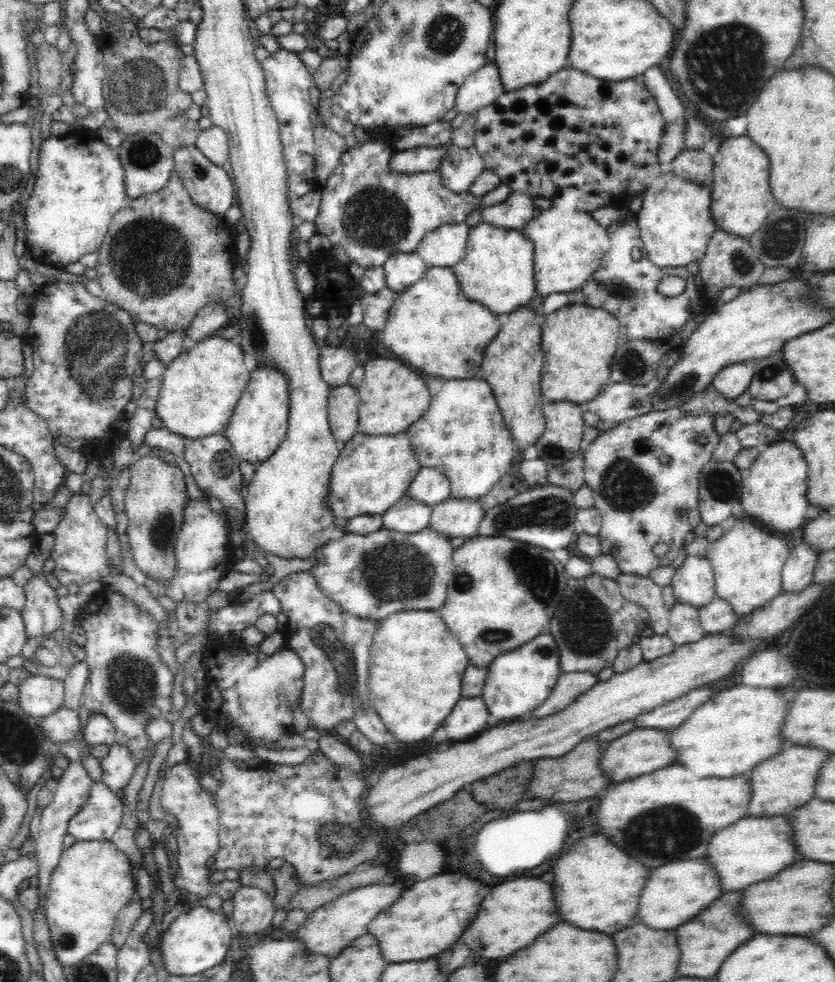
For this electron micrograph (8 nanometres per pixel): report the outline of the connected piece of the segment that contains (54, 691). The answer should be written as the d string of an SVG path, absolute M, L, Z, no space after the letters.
M30 675L19 686L19 705L36 719L50 716L63 706L65 684L44 675Z

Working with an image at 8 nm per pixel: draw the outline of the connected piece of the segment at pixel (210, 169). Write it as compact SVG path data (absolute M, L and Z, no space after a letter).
M195 145L177 148L173 156L175 157L174 169L180 175L184 189L188 191L193 203L218 216L223 216L228 208L234 205L236 198L232 178L223 167L210 162Z

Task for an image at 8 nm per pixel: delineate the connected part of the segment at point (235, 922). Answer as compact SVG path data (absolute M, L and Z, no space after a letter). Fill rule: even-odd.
M241 886L233 895L230 920L238 936L263 933L274 918L272 898L263 890Z

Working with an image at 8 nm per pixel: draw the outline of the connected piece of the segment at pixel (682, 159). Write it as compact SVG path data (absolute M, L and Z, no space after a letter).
M684 146L671 162L672 172L684 180L693 180L704 186L711 186L714 159L703 148Z

